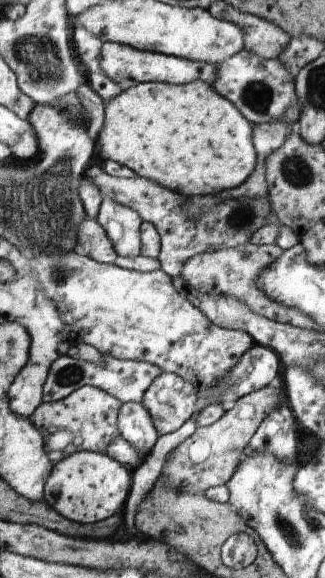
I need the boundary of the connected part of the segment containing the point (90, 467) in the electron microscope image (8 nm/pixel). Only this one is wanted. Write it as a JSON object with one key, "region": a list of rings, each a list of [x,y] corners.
{"region":[[[79,451],[52,468],[44,486],[43,500],[69,520],[95,524],[103,518],[114,519],[114,515],[119,514],[128,500],[129,488],[132,488],[131,474],[120,461],[113,460],[107,452]]]}

